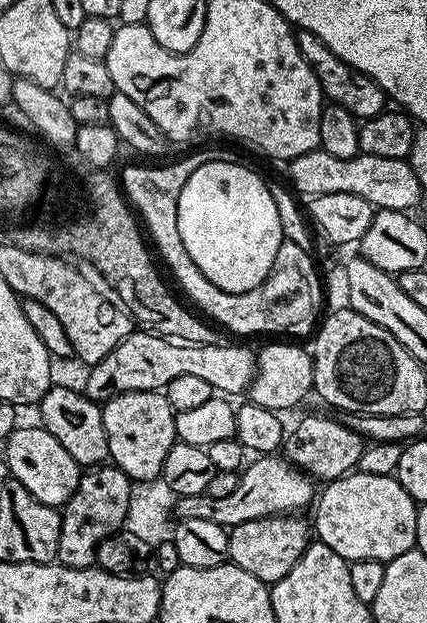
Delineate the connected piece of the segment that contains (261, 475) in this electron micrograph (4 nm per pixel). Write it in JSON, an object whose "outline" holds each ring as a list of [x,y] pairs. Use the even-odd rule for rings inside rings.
{"outline":[[[270,454],[259,456],[241,472],[235,491],[228,497],[213,498],[202,495],[183,495],[177,498],[173,516],[177,520],[208,520],[225,528],[232,528],[246,521],[263,519],[266,516],[293,514],[313,502],[316,489],[313,480],[298,470],[283,456]],[[312,499],[312,500],[311,500]]]}

